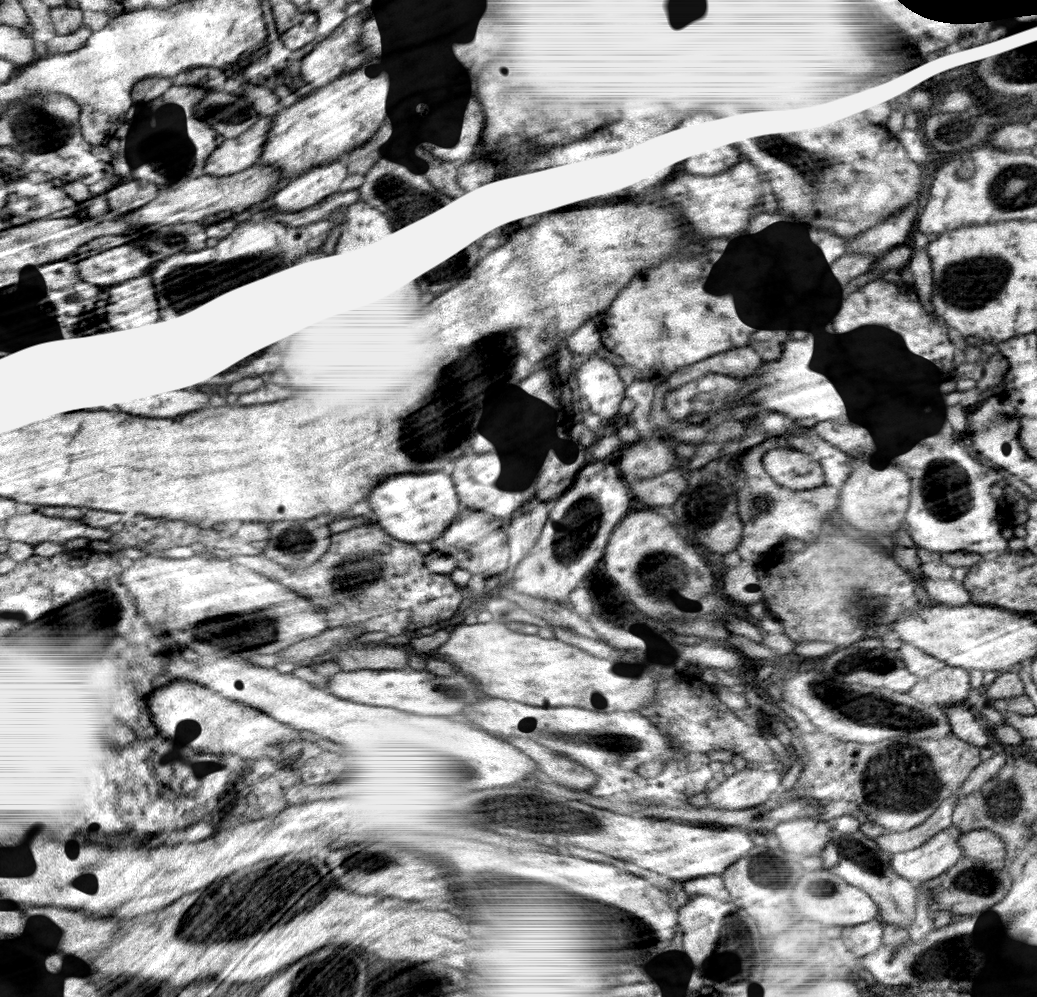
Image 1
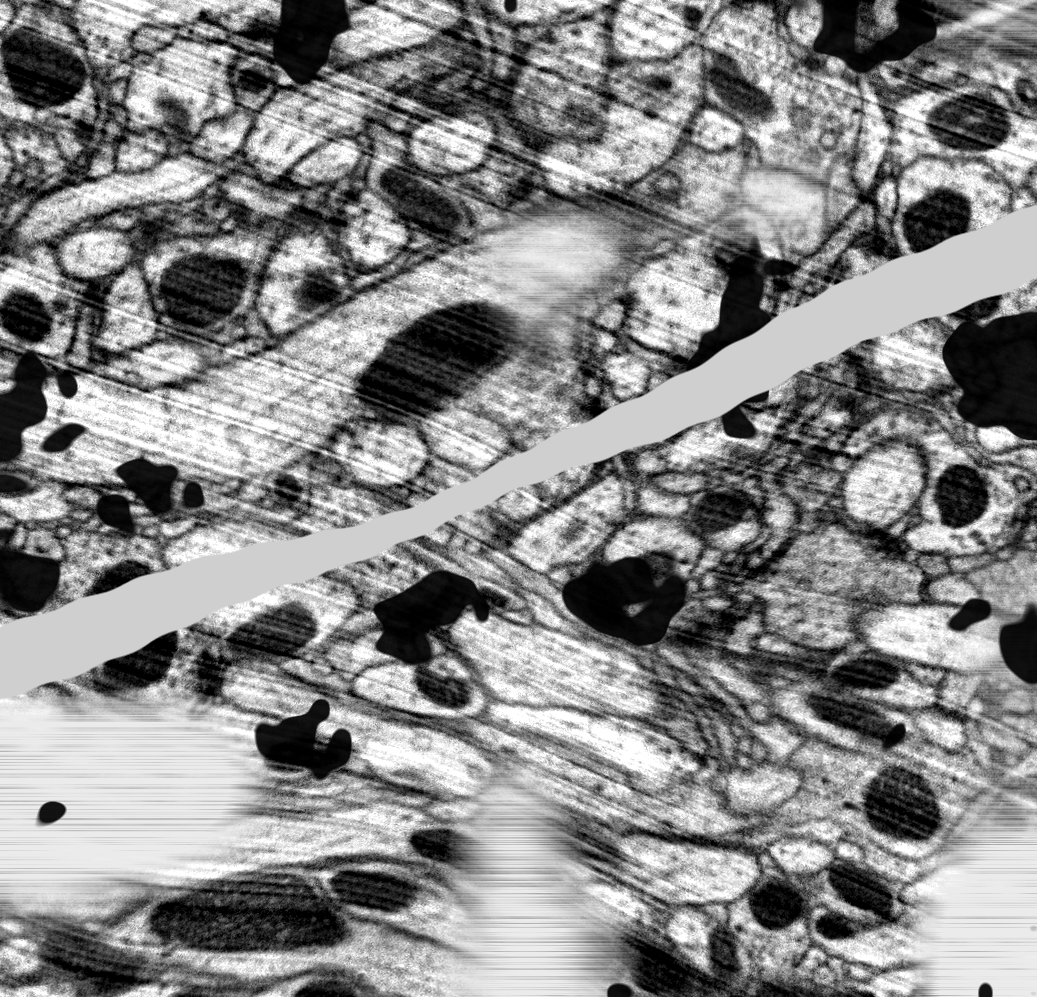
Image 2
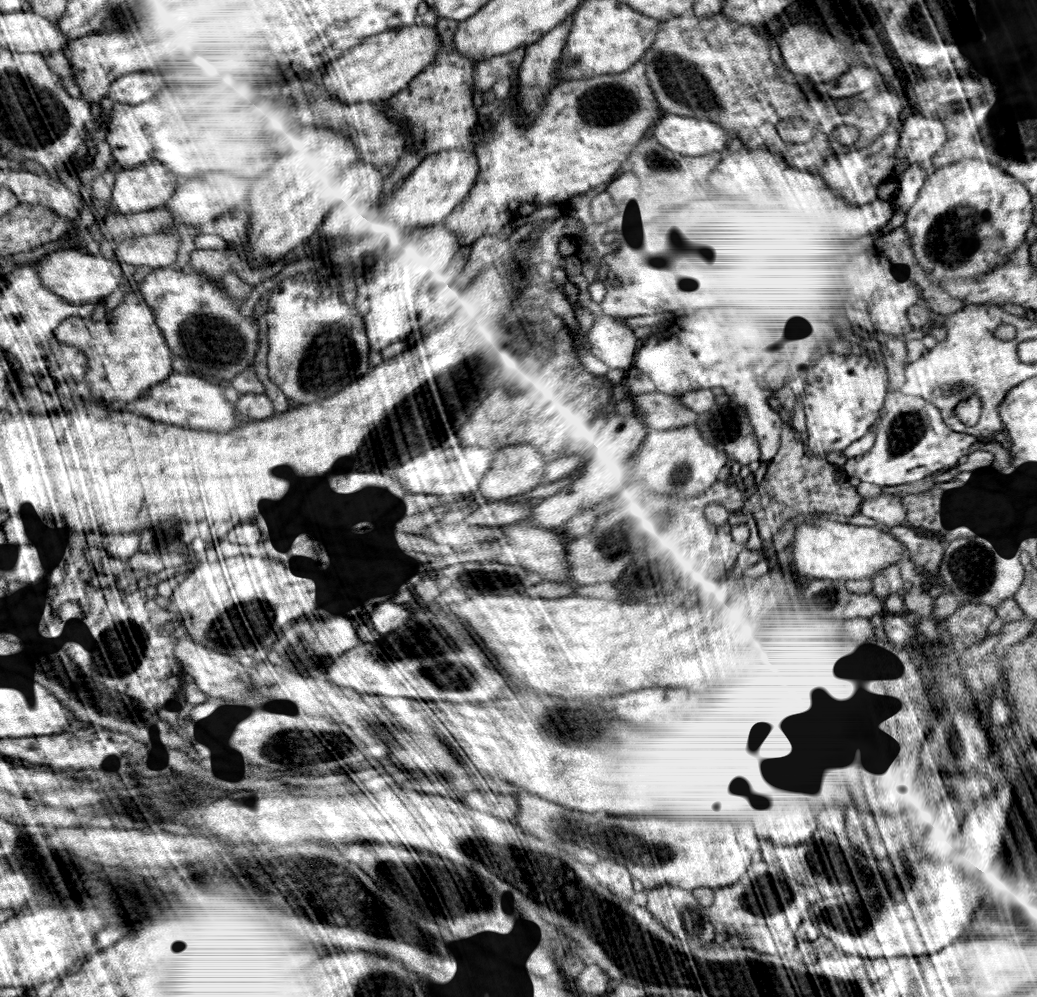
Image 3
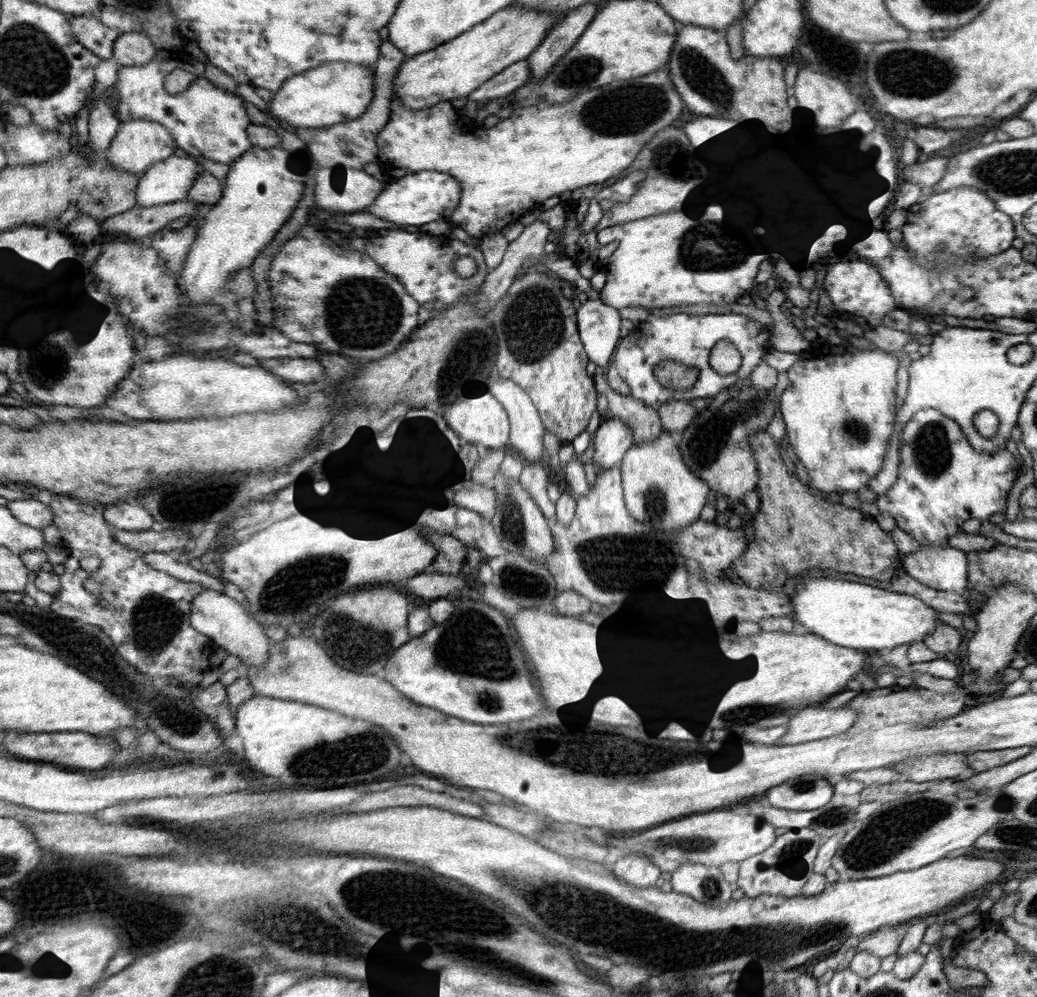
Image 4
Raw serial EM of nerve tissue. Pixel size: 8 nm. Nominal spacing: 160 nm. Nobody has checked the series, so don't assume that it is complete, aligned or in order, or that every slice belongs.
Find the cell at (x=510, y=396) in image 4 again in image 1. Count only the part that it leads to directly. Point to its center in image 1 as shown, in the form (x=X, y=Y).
(x=525, y=527)

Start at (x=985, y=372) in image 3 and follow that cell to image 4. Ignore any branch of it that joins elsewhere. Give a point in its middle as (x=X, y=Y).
(x=967, y=370)

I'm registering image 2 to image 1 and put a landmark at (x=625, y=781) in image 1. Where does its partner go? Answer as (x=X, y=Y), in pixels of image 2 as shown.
(x=609, y=789)

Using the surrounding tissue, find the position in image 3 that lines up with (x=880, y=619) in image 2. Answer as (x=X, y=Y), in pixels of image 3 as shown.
(x=827, y=544)

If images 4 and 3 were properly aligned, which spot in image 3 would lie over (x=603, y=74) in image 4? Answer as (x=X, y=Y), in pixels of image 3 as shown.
(x=582, y=73)

